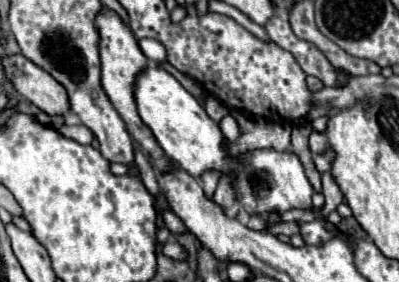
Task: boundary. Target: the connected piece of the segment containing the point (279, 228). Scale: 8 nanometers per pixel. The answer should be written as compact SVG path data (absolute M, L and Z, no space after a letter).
M296 222L276 223L268 228L268 233L275 236L279 234L291 236L299 233L299 226Z

